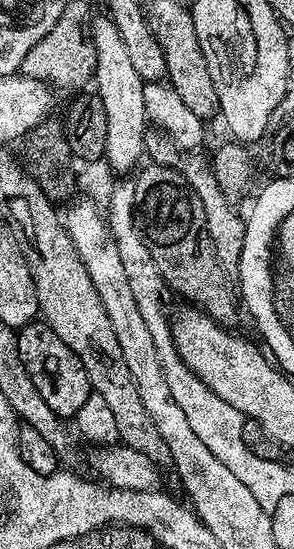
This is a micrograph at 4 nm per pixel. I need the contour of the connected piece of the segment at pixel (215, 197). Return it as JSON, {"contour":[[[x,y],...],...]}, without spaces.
{"contour":[[[151,134],[147,137],[145,152],[148,157],[156,164],[164,164],[170,168],[175,168],[189,182],[191,189],[201,198],[203,209],[205,210],[205,222],[209,230],[209,238],[215,247],[215,253],[220,265],[228,270],[238,269],[241,250],[243,249],[243,239],[247,229],[244,217],[235,213],[236,205],[221,194],[221,186],[217,186],[217,178],[208,157],[203,154],[196,154],[191,150],[180,150],[176,148],[172,140],[168,140],[162,134]]]}

